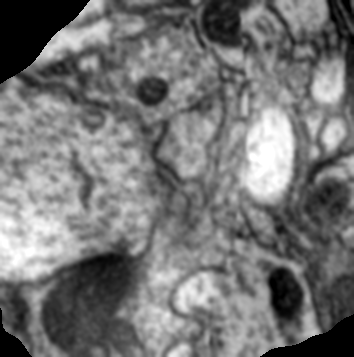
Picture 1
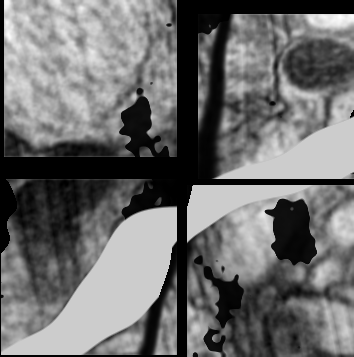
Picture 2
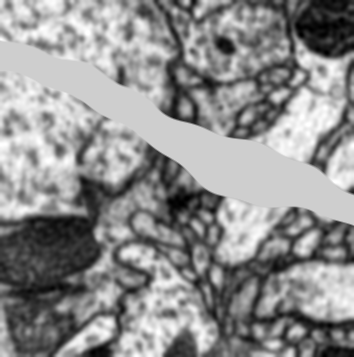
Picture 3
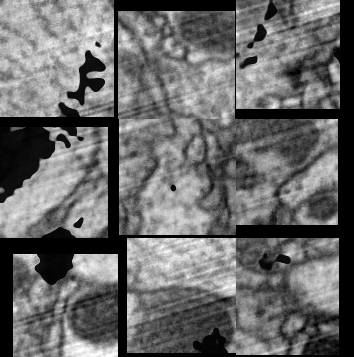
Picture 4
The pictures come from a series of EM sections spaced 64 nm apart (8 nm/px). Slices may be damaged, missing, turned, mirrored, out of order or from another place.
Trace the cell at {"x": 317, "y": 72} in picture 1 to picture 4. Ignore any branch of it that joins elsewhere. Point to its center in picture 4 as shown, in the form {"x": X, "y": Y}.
{"x": 91, "y": 216}

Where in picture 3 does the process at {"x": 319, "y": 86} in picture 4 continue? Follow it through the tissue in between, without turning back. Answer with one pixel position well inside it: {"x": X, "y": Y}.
{"x": 201, "y": 258}

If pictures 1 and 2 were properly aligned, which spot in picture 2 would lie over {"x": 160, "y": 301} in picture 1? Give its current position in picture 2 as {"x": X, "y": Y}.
{"x": 106, "y": 222}

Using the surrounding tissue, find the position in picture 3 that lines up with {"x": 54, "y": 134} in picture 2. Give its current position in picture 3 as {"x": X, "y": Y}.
{"x": 25, "y": 203}

